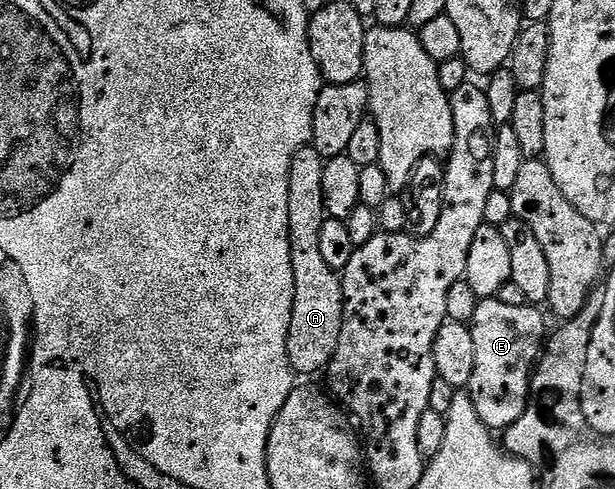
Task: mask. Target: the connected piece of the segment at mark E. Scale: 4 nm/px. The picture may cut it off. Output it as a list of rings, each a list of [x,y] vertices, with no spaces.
[[[497,296],[484,298],[478,303],[476,314],[469,323],[477,351],[477,365],[473,368],[469,393],[473,408],[477,408],[477,416],[492,432],[506,432],[512,424],[521,420],[527,410],[531,375],[545,346],[543,314],[539,310],[542,309],[531,304],[501,304]]]

